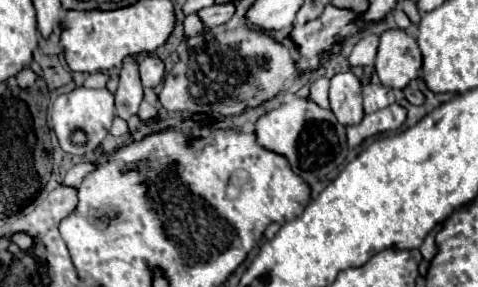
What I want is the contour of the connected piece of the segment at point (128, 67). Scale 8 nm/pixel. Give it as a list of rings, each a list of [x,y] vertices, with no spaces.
[[[135,58],[125,60],[119,76],[119,88],[115,92],[115,114],[123,120],[129,120],[137,114],[143,102],[143,86],[137,72]]]

